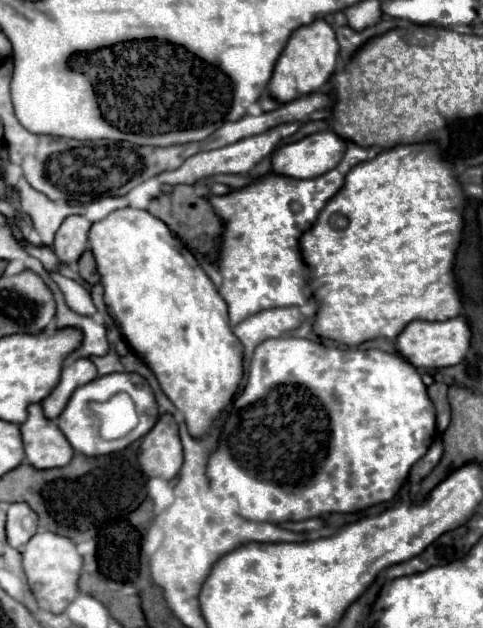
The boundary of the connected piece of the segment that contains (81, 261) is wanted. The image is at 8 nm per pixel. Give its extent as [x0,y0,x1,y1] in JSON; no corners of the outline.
[78,250,100,284]

